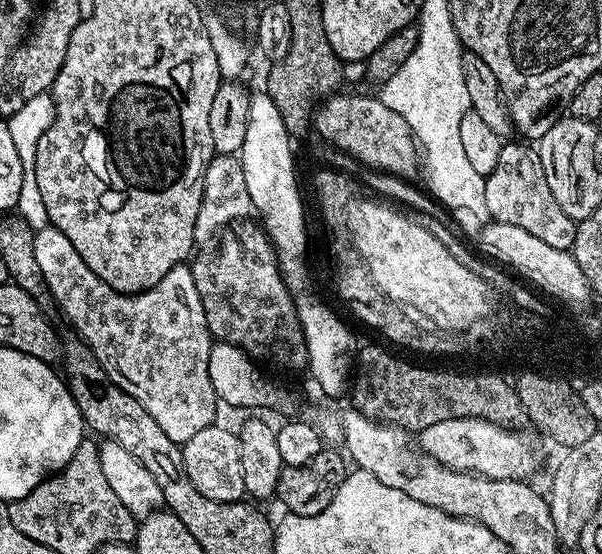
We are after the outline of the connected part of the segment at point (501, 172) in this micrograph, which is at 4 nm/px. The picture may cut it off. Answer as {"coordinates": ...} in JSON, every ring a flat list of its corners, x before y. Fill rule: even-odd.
{"coordinates":[[513,143,502,144,499,163,495,163,495,171,485,178,485,213,499,223,523,227,523,231,543,239,543,243,548,243,550,247,572,250,577,222,565,214,555,195,551,195,551,187,547,187,547,175,543,175,543,163,536,148,529,143,509,144]]}

